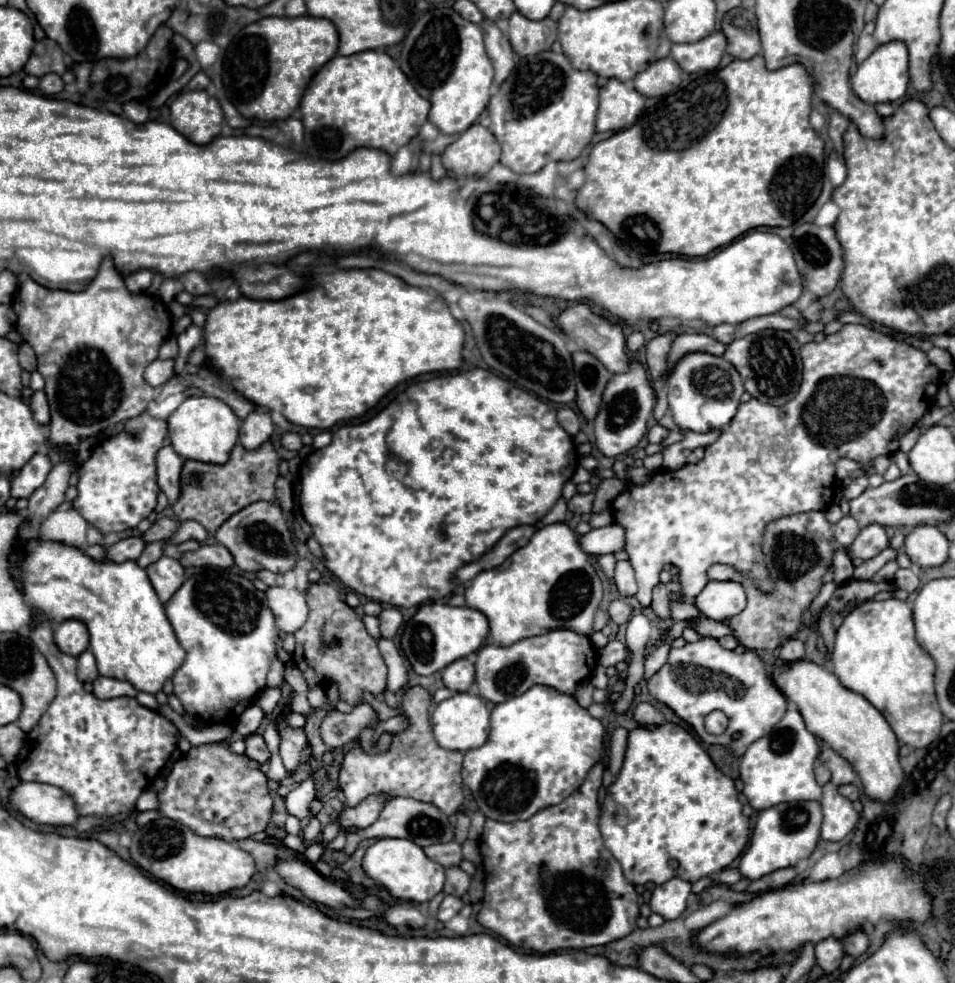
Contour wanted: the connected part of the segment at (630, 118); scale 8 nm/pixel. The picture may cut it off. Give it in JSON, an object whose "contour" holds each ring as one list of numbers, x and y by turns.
{"contour":[[610,78,606,86,600,88,600,108,598,108,598,120,596,130,608,132,608,130,624,130,636,122,644,108,644,96,636,92,636,88,630,82,620,82,616,78]]}

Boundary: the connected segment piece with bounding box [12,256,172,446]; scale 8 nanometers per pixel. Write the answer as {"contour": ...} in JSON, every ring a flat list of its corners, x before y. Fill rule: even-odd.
{"contour":[[110,256,102,260,92,284,80,292,50,290,32,278,22,276,12,308,18,316,16,330,34,348,38,356,38,372,46,380,44,392,52,414,50,442,54,446,72,446,78,440,112,428,116,422,134,418,156,398,156,388,146,386,142,374,144,368,158,358,158,348,170,336,172,320,160,300,156,306,156,300,150,294,132,294,126,288,124,278]]}

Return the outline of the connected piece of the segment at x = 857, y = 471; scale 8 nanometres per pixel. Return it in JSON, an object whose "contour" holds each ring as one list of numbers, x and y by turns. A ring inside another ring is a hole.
{"contour":[[840,458,836,462,836,476,840,480,844,480,848,476,856,478,856,476,862,476,862,474,866,474,866,466,862,466,862,464,858,464,858,462,850,460,850,458]]}

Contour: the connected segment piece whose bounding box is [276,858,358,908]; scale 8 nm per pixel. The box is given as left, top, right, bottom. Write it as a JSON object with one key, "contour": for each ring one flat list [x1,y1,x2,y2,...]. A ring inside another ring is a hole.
{"contour":[[278,858,276,872,284,878,286,884,300,890,306,898,310,898,316,904,324,904,330,908,358,906,358,902,346,890,342,890,338,884,330,882,328,878,320,876,314,866,302,862,298,858]]}

